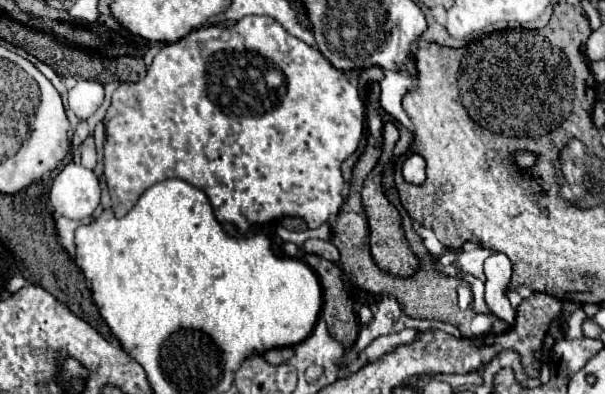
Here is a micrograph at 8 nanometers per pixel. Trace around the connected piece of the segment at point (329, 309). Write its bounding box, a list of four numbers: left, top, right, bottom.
[303,255,359,349]

